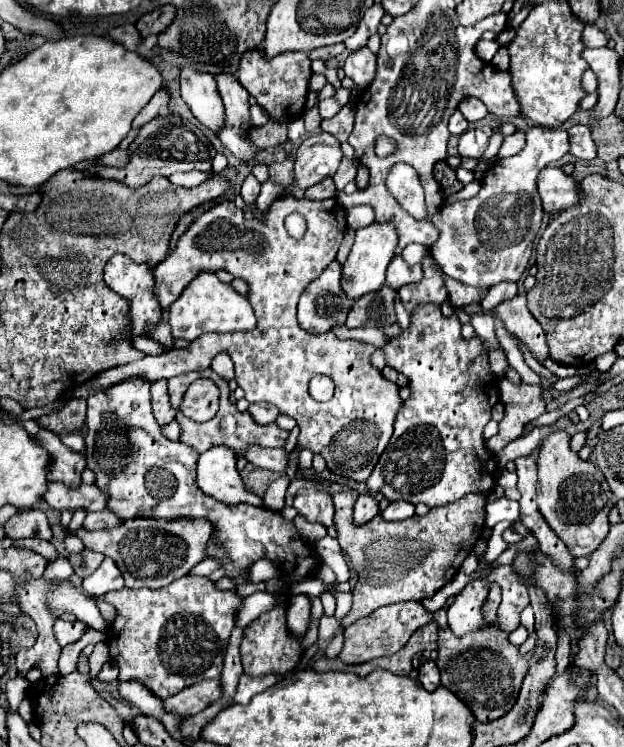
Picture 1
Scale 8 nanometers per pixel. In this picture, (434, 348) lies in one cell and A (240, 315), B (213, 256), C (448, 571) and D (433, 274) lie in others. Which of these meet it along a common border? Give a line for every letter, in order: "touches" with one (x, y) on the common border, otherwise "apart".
A: apart
B: touches (387, 443)
C: touches (459, 499)
D: touches (423, 303)

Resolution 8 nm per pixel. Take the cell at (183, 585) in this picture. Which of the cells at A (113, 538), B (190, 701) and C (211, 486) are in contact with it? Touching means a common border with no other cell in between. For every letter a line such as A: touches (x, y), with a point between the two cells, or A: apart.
A: touches (156, 588)
B: touches (190, 686)
C: apart

